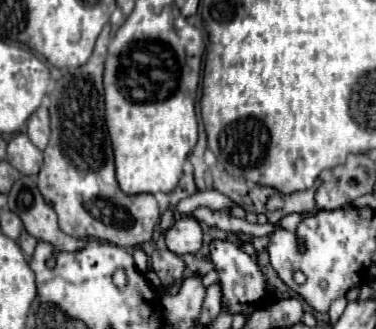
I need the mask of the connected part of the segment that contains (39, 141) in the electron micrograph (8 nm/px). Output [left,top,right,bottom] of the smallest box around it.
[27,106,49,150]

